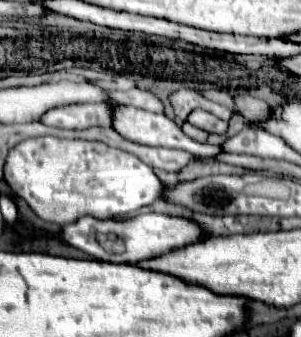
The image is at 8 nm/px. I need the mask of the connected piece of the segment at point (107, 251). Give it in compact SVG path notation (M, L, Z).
M136 214L126 220L98 220L92 216L82 216L74 224L64 224L60 232L62 240L80 248L88 256L104 262L140 262L148 258L156 258L160 254L170 252L172 248L192 244L204 238L204 232L196 222L188 218L164 216L164 214Z

